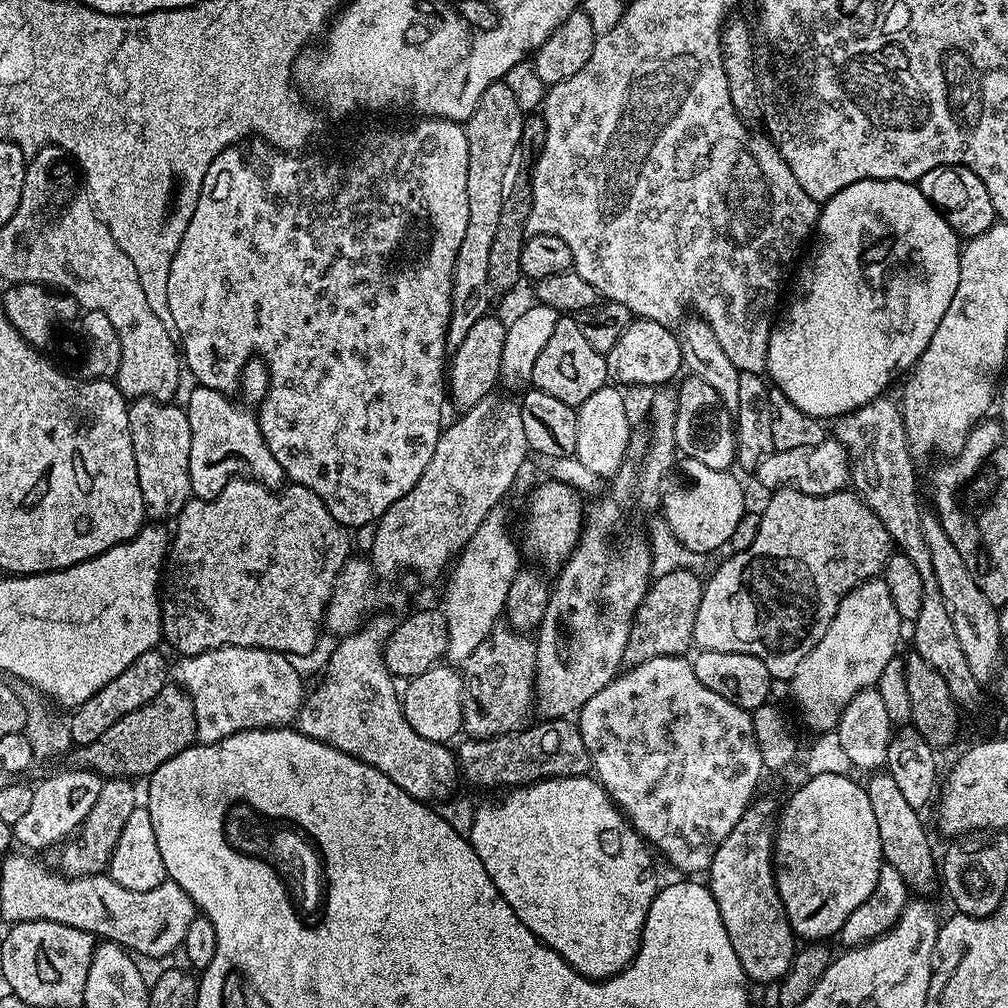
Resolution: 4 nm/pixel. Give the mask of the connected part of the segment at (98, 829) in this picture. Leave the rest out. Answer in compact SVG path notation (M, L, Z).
M105 779L102 790L98 790L98 802L90 806L90 814L86 814L78 831L59 849L61 850L59 871L69 878L107 873L114 846L117 845L118 838L122 834L122 826L126 826L130 814L134 814L137 806L138 798L134 794L134 783L131 779Z

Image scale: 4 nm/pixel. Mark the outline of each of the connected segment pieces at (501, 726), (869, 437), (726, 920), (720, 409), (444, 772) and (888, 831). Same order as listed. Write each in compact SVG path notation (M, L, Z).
M496 626L491 634L462 664L464 682L463 731L473 740L485 740L491 736L507 736L519 732L529 723L528 711L534 708L536 690L536 642L531 635L517 632L507 626Z
M876 397L870 403L847 412L835 419L834 438L847 450L849 461L849 479L853 491L864 501L879 521L886 526L891 535L893 545L904 556L914 563L922 579L922 588L928 588L928 564L933 564L930 557L930 548L926 544L925 535L922 533L921 514L922 505L918 498L918 480L916 478L915 457L909 450L908 435L905 432L904 419L901 416L899 405L888 400L889 397Z
M753 799L748 809L738 818L738 826L726 834L726 842L718 846L712 859L712 865L706 873L708 889L714 894L714 902L718 902L718 914L722 914L722 922L726 926L726 934L730 934L730 942L734 946L734 954L738 954L738 962L742 962L742 970L749 981L757 980L760 984L779 982L788 973L792 958L798 951L798 940L792 931L786 910L782 906L782 898L778 894L776 874L772 867L772 849L776 843L776 826L778 823L778 804L772 800Z
M691 374L685 375L676 388L676 405L678 414L674 422L674 438L679 455L689 460L702 462L705 466L710 466L710 470L729 471L736 464L734 416L726 410L726 406L722 406L722 398L718 398L718 394L710 387L710 382L702 382L702 378Z
M361 626L337 643L340 645L328 660L324 681L305 699L294 727L374 766L415 800L436 802L451 797L456 792L456 776L458 780L457 753L451 752L447 743L435 744L422 738L406 722L402 698L394 690L394 677L384 665L384 649L376 640L380 640L376 628Z
M877 770L867 777L866 787L870 806L874 806L874 819L878 822L879 842L882 843L884 861L898 871L909 889L926 890L938 876L938 866L934 864L932 848L926 838L921 813L900 792L894 778L887 770Z

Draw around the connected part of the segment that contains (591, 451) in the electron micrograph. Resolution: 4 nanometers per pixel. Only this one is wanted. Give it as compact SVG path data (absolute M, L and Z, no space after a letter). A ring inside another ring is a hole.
M605 386L594 390L594 394L590 394L590 398L586 398L586 402L582 402L576 408L576 421L578 446L574 457L575 463L580 463L592 476L615 477L628 458L634 432L634 425L626 422L621 389L616 386Z

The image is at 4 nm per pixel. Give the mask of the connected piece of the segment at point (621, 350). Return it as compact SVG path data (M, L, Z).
M636 318L633 319L630 326L626 326L622 338L618 338L618 342L614 342L612 349L606 354L606 359L609 377L617 385L650 384L653 386L668 386L682 372L680 337L669 325Z

